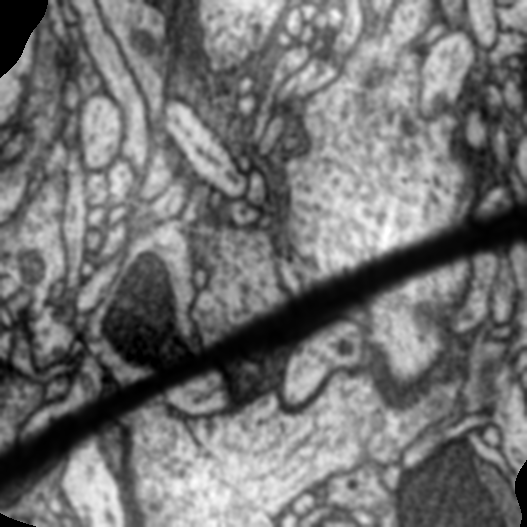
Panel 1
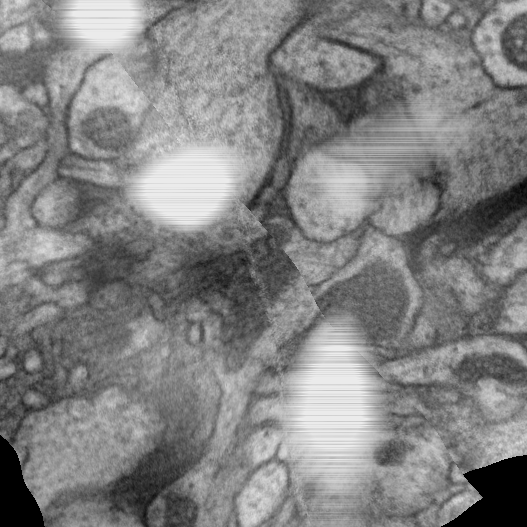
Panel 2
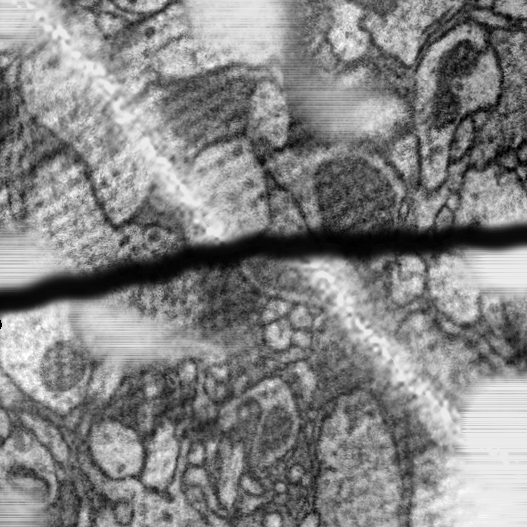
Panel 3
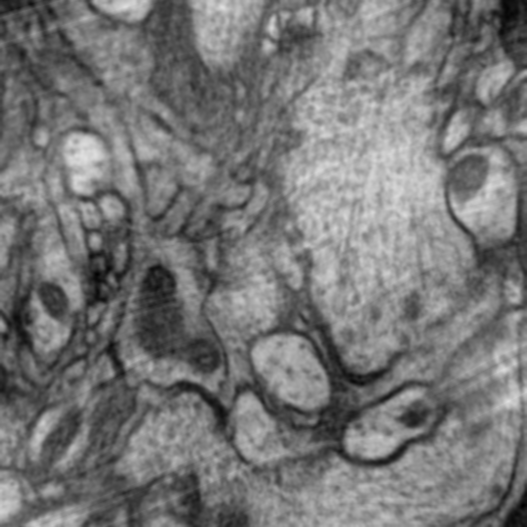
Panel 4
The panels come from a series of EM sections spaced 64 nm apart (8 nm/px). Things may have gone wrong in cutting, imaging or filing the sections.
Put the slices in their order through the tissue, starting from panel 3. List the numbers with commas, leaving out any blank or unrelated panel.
3, 2, 1, 4

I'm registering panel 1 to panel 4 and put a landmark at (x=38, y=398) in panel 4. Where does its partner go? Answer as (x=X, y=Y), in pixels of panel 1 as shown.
(x=34, y=396)

